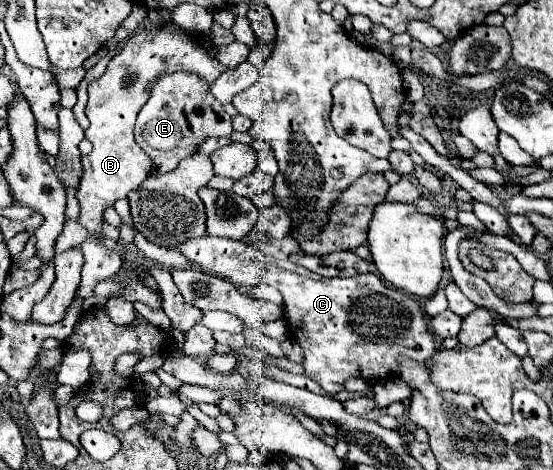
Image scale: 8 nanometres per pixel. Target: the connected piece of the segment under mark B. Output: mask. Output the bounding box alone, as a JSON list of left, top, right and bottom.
[76,23,226,235]

